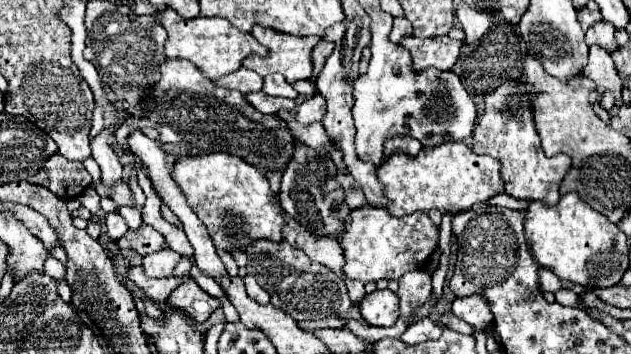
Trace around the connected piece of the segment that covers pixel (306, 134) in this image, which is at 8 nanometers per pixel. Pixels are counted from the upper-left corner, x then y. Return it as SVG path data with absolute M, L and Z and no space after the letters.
M296 108L293 111L281 109L277 115L284 121L287 121L288 127L291 129L296 140L299 139L301 143L318 152L329 153L337 169L344 172L346 167L342 159L342 153L335 148L334 144L327 137L322 123L315 122L307 126L299 125L295 119L296 111Z

